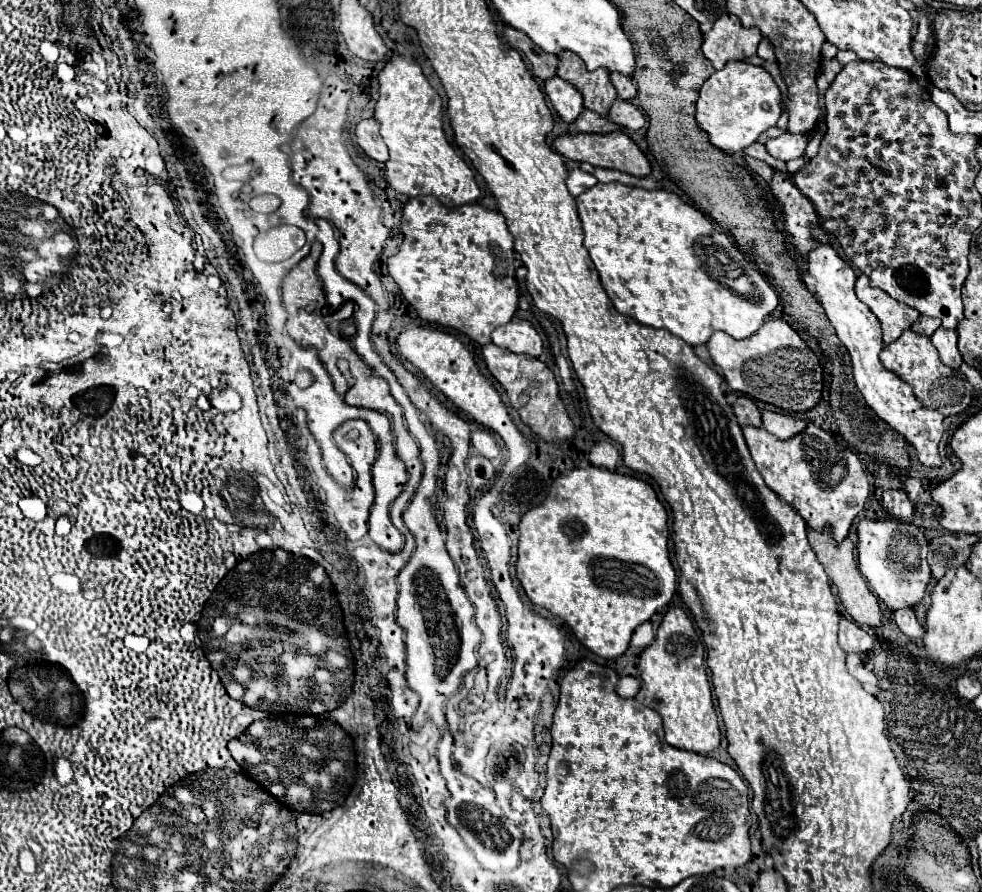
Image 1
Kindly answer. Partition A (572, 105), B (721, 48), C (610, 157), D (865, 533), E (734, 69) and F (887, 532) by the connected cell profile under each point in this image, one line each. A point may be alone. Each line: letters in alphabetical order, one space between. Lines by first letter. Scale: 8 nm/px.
A
B
C
D F
E

